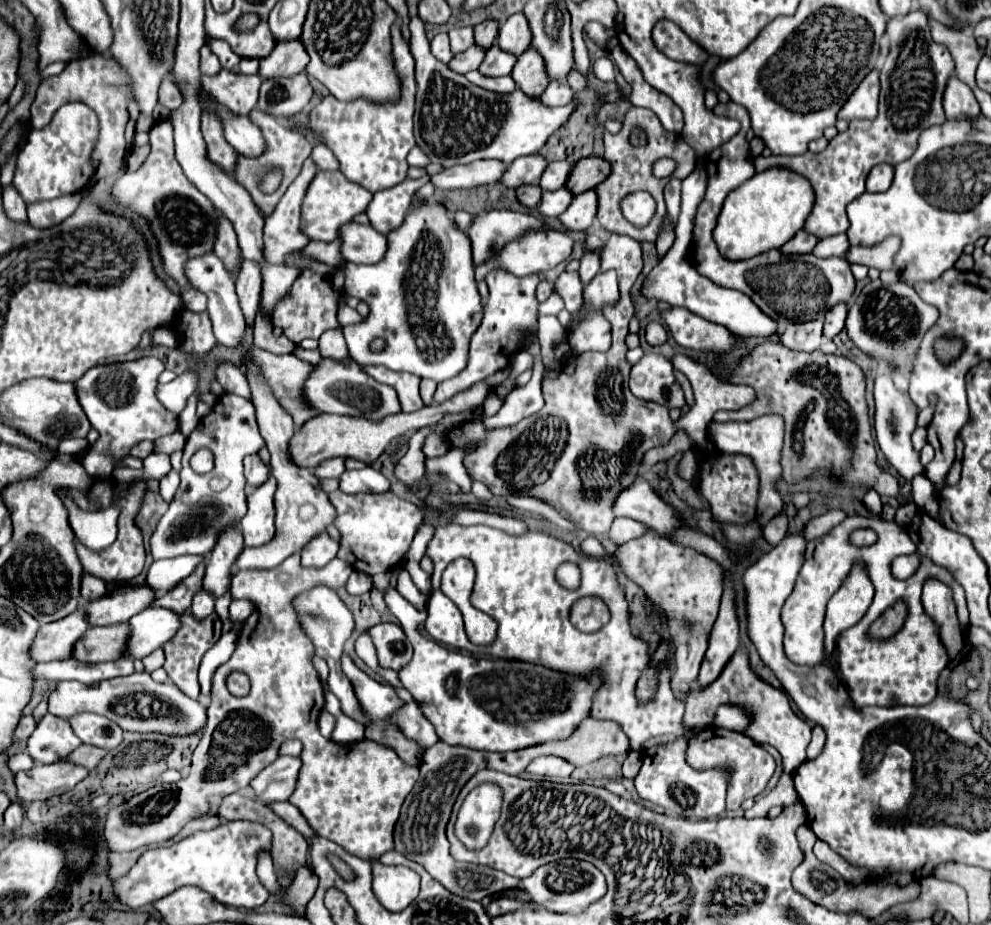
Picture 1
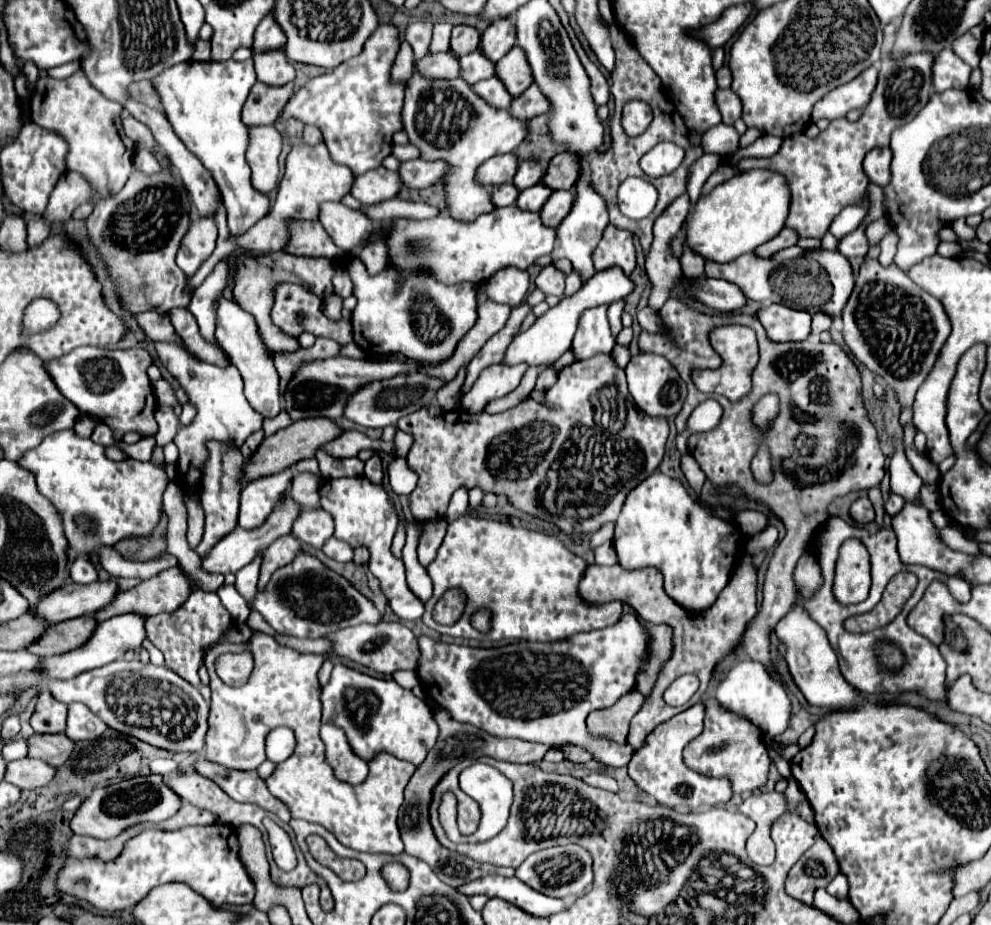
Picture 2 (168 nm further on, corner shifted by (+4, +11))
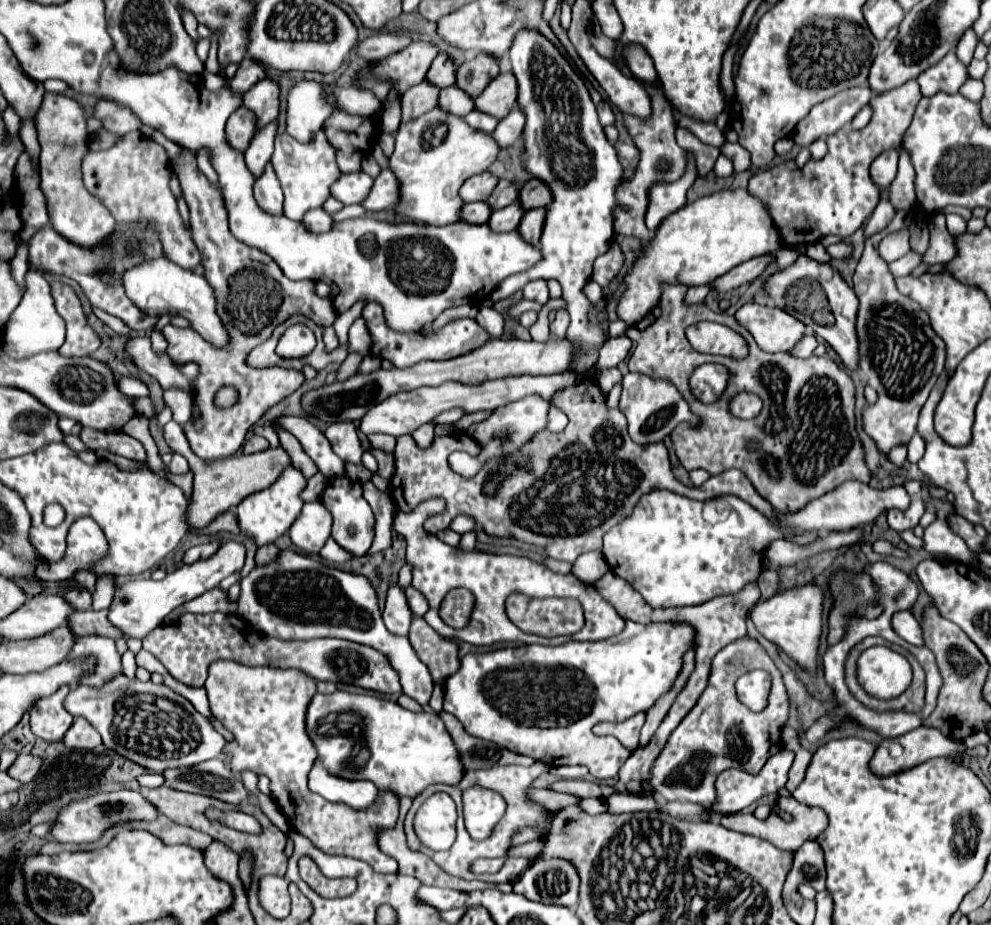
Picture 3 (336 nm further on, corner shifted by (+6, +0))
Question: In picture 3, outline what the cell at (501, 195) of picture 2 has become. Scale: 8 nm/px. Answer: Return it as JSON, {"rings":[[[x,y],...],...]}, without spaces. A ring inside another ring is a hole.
{"rings":[[[467,203],[463,207],[463,221],[475,221],[475,223],[483,223],[489,221],[493,209],[489,203]]]}

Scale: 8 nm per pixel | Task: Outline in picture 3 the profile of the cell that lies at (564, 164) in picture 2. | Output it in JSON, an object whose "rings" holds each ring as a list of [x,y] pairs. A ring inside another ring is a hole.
{"rings":[[[533,177],[531,181],[525,183],[525,187],[519,193],[519,201],[521,205],[529,211],[529,209],[537,209],[537,207],[547,207],[553,203],[553,195],[551,189],[537,177]]]}

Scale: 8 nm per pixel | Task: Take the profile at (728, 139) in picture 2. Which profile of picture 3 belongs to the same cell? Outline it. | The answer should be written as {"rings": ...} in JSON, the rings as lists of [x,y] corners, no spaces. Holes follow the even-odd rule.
{"rings":[[[675,111],[675,117],[677,117],[677,125],[679,127],[687,127],[691,133],[695,133],[703,143],[709,143],[717,149],[721,149],[721,145],[725,143],[725,135],[723,131],[713,125],[713,123],[701,123],[701,121],[695,121],[695,119],[689,119],[689,117],[683,117]]]}

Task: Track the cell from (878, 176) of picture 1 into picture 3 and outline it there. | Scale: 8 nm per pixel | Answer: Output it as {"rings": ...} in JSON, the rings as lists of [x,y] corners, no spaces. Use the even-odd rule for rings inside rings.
{"rings":[[[891,149],[891,151],[885,151],[881,153],[873,163],[871,163],[871,179],[873,183],[885,191],[889,189],[889,185],[893,183],[895,179],[895,173],[897,173],[897,159],[899,159],[899,151]]]}

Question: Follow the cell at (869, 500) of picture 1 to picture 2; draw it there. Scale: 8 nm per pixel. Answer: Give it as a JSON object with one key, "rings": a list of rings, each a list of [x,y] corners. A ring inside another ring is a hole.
{"rings":[[[859,498],[851,504],[851,518],[857,524],[871,524],[873,522],[875,512],[873,512],[873,506],[871,506],[869,498]]]}

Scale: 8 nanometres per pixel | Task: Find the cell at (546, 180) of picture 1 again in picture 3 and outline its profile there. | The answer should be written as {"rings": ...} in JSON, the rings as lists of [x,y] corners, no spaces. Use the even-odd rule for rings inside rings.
{"rings":[[[499,181],[499,185],[495,187],[495,191],[493,191],[493,195],[487,199],[487,203],[493,205],[495,211],[497,211],[497,209],[505,209],[507,205],[519,201],[519,191],[521,191],[519,185],[511,183],[511,181]]]}

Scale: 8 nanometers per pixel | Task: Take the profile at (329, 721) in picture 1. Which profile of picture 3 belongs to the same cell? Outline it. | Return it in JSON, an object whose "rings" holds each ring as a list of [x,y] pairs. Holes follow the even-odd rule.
{"rings":[[[315,761],[309,773],[309,789],[319,793],[327,801],[347,803],[353,809],[365,809],[373,805],[377,797],[377,787],[369,781],[351,781],[345,777],[331,775],[321,761]]]}

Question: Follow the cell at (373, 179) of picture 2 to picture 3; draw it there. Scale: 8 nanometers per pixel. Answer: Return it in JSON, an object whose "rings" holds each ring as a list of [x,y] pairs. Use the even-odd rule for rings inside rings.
{"rings":[[[359,171],[359,173],[341,175],[341,179],[331,187],[331,195],[343,205],[355,205],[367,199],[371,187],[373,187],[373,179],[367,173]]]}

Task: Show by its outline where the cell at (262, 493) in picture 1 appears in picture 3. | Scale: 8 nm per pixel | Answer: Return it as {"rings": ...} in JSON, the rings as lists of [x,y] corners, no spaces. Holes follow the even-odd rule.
{"rings":[[[289,467],[287,471],[283,471],[283,475],[279,477],[279,481],[275,485],[243,499],[237,507],[237,523],[239,523],[241,537],[253,539],[253,543],[257,547],[263,547],[263,545],[273,543],[275,539],[279,539],[291,527],[291,523],[299,515],[299,509],[303,507],[303,503],[299,499],[299,493],[303,491],[305,483],[307,481],[301,475],[301,471],[297,471],[295,467]]]}

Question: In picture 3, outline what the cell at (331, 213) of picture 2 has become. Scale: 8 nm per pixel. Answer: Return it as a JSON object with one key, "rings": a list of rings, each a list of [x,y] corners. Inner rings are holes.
{"rings":[[[311,209],[311,211],[307,211],[307,217],[303,217],[303,223],[313,233],[327,233],[327,231],[331,231],[331,227],[333,227],[335,221],[323,209]]]}

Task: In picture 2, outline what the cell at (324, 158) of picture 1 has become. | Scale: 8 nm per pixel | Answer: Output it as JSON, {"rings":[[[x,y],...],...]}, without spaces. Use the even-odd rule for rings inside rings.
{"rings":[[[305,126],[303,128],[303,140],[305,140],[305,144],[319,144],[321,140],[323,140],[323,136],[321,136],[321,132],[315,128],[315,126]]]}

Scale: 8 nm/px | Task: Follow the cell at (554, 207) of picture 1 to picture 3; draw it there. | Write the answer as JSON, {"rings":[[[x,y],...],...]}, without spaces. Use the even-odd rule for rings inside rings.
{"rings":[[[519,201],[515,205],[509,205],[507,209],[499,209],[491,215],[491,221],[489,225],[495,225],[495,229],[503,229],[503,231],[511,231],[511,229],[517,229],[521,219],[525,215],[525,209],[523,205],[519,205]]]}

